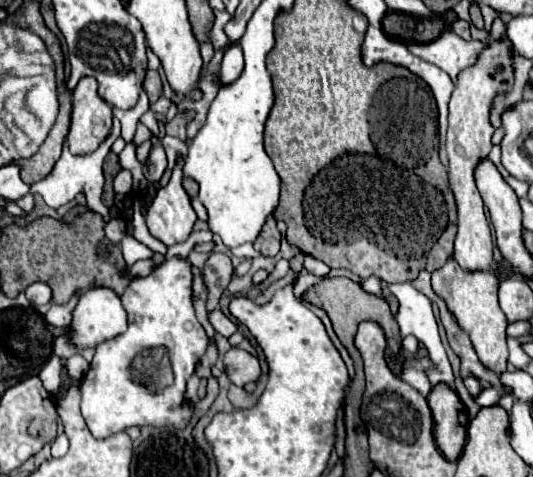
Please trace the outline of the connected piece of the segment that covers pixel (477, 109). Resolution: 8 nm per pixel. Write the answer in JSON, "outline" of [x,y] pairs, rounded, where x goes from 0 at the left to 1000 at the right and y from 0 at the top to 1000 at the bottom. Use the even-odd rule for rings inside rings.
{"outline":[[[931,40],[927,61],[919,69],[919,99],[904,107],[904,124],[859,161],[856,187],[844,208],[844,241],[841,241],[841,291],[837,291],[837,317],[841,317],[841,363],[844,363],[844,396],[852,400],[856,430],[859,430],[859,493],[852,509],[852,543],[889,568],[919,568],[923,564],[923,501],[919,501],[919,476],[908,451],[908,426],[893,396],[889,358],[893,346],[916,329],[923,312],[923,262],[916,254],[919,224],[927,199],[961,187],[964,161],[957,140],[957,86],[949,82],[949,52]]]}

